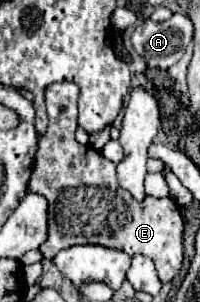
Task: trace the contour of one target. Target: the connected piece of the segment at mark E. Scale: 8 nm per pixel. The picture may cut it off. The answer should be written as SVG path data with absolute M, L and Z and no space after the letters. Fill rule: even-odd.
M60 82L46 88L46 106L48 106L50 122L48 122L46 134L40 136L38 140L38 150L34 156L34 166L28 182L28 192L40 194L48 200L48 238L40 246L40 252L46 260L52 260L60 250L68 246L94 244L94 246L104 246L112 250L122 250L130 256L142 254L152 258L160 282L168 284L180 272L182 254L184 254L184 246L182 246L184 220L182 220L182 214L178 212L178 204L172 198L158 200L152 196L146 196L144 202L138 202L136 198L132 198L132 194L128 194L128 190L124 190L118 184L116 164L112 164L98 152L94 154L90 146L84 146L74 138L74 132L78 126L76 100L78 100L78 86L72 82Z

